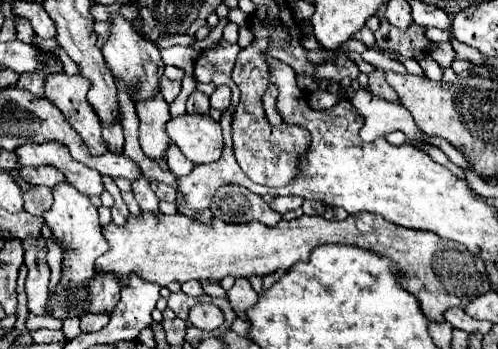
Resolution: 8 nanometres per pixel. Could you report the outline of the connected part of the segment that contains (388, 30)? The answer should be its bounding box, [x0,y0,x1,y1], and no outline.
[374,19,428,57]

